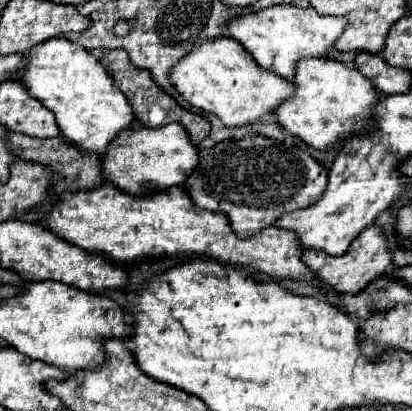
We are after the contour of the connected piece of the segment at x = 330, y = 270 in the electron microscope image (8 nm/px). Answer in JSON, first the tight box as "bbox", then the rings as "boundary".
{"bbox":[301,226,391,294],"boundary":[[[367,226],[349,246],[349,250],[343,256],[327,256],[321,250],[305,250],[301,254],[301,260],[307,264],[307,268],[333,292],[341,294],[359,294],[371,280],[375,280],[379,274],[385,272],[385,268],[391,264],[391,252],[387,250],[387,238],[383,232],[375,226]]]}

